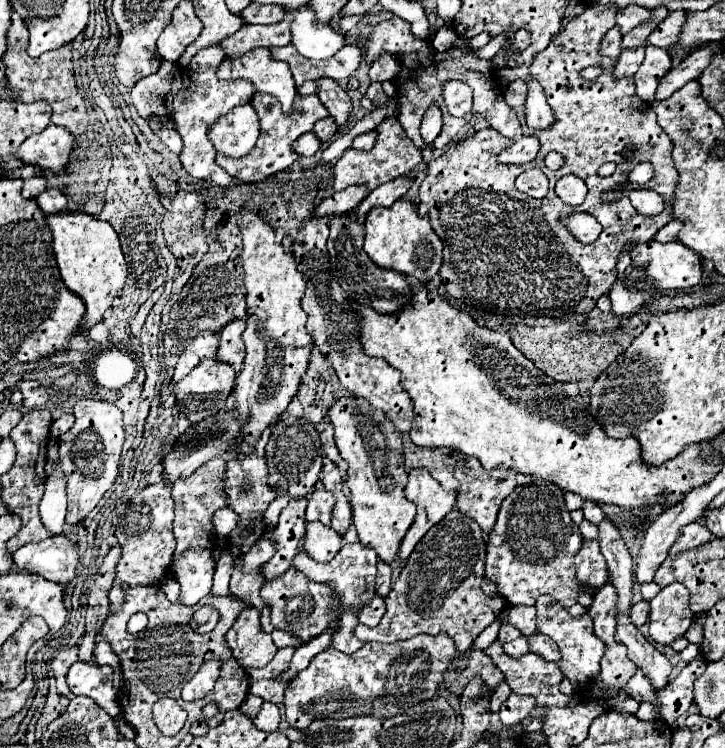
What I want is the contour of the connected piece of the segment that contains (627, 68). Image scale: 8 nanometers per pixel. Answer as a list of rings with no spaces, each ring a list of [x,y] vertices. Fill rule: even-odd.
[[[644,40],[636,50],[624,50],[624,52],[620,54],[620,58],[618,58],[616,68],[614,68],[614,76],[620,76],[620,78],[624,78],[624,76],[634,76],[634,74],[638,72],[638,68],[640,68],[642,60],[644,60],[644,50],[646,50],[646,46],[648,46],[648,42]]]

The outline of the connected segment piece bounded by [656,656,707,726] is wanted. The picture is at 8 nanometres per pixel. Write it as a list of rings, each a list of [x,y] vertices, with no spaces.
[[[698,656],[686,664],[674,682],[668,682],[666,688],[656,690],[660,716],[668,726],[672,726],[682,714],[688,712],[690,704],[693,703],[694,682],[705,672],[706,667],[705,659]]]

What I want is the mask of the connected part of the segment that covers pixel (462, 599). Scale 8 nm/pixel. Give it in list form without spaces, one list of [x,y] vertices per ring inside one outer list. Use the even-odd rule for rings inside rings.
[[[454,508],[444,516],[444,520],[428,530],[408,558],[400,578],[386,598],[388,610],[382,622],[374,628],[359,623],[354,628],[354,636],[362,642],[396,642],[418,634],[436,636],[438,632],[446,632],[456,642],[458,652],[470,650],[476,636],[506,608],[506,600],[502,596],[490,598],[480,592],[484,560],[486,544],[480,526]]]

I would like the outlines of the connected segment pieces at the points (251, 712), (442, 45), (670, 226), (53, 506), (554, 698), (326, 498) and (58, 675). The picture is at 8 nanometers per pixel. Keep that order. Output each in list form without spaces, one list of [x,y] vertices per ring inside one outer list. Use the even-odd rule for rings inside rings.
[[[250,694],[250,696],[246,698],[246,702],[240,706],[240,710],[242,710],[244,714],[248,714],[248,716],[256,716],[256,712],[260,710],[260,704],[264,704],[264,700]]]
[[[440,28],[438,32],[436,32],[436,36],[434,36],[434,40],[432,40],[432,46],[436,46],[438,48],[438,52],[442,50],[448,50],[450,46],[452,46],[452,42],[456,40],[456,32],[452,30],[452,28]]]
[[[670,220],[664,228],[658,230],[658,234],[654,236],[654,240],[658,240],[658,242],[672,242],[672,240],[676,240],[680,228],[682,228],[680,220]]]
[[[56,440],[48,448],[48,460],[52,462],[52,474],[46,478],[46,492],[40,500],[40,520],[50,532],[50,536],[58,536],[64,532],[66,492],[64,492],[64,478],[60,476],[60,466],[58,466],[58,442]]]
[[[494,640],[494,642],[484,650],[484,654],[488,654],[488,656],[494,660],[494,664],[504,672],[506,682],[508,682],[508,686],[512,688],[512,692],[516,692],[516,694],[530,694],[530,696],[536,698],[536,712],[534,712],[534,718],[532,718],[532,720],[524,720],[524,724],[522,724],[522,728],[524,728],[526,732],[542,730],[542,724],[540,724],[538,714],[540,714],[544,708],[568,706],[568,700],[570,700],[570,698],[564,696],[564,694],[560,692],[560,688],[558,688],[560,682],[562,682],[562,678],[564,678],[564,674],[560,672],[560,668],[558,668],[554,662],[546,662],[544,658],[540,658],[540,656],[536,656],[536,654],[532,652],[519,659],[504,656],[504,650],[502,650],[500,640]]]
[[[328,490],[312,492],[310,500],[308,500],[308,508],[306,508],[306,522],[318,520],[318,522],[330,526],[334,504],[336,504],[336,498],[332,492],[328,492]]]
[[[66,648],[62,650],[54,662],[52,662],[52,670],[54,670],[54,678],[56,678],[56,686],[58,686],[58,692],[62,696],[68,696],[68,684],[66,684],[66,672],[68,668],[78,660],[78,650],[76,648]]]

